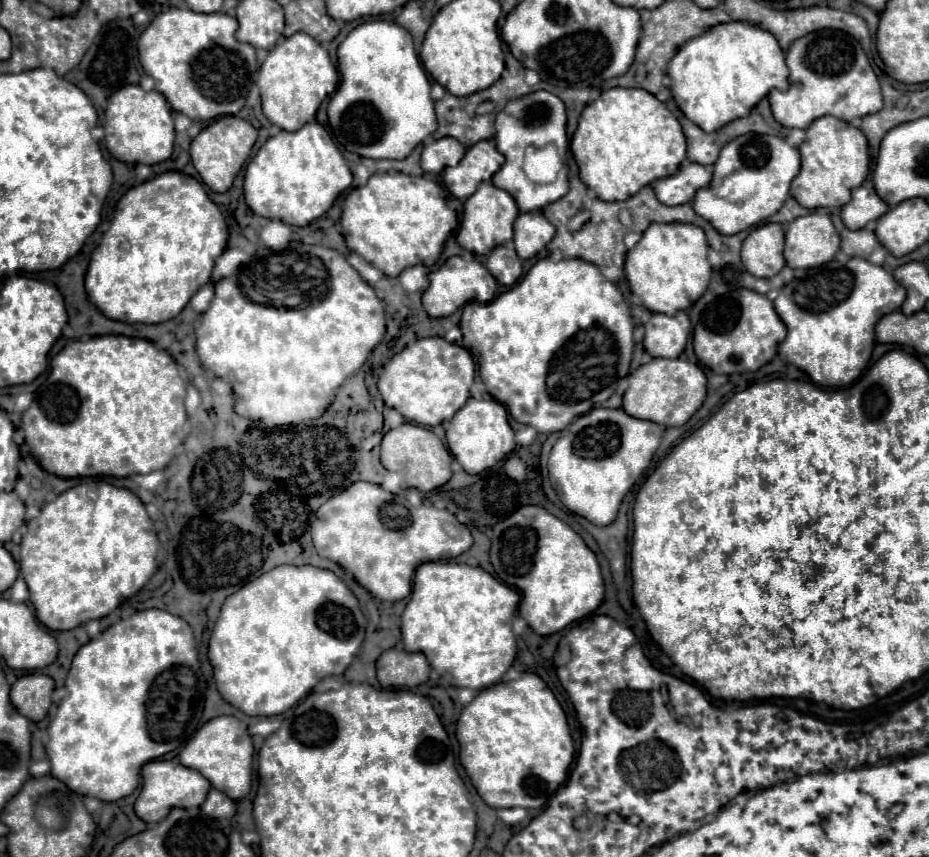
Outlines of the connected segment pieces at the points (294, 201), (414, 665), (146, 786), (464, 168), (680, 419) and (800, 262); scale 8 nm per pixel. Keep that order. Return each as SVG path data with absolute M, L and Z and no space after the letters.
M312 121L294 133L280 131L258 149L246 167L244 197L246 205L260 217L306 227L324 215L350 183L352 173L342 153L336 149L326 129Z
M388 649L378 657L376 671L378 671L378 681L384 689L416 687L428 681L430 665L422 653Z
M154 759L142 767L141 776L141 791L134 803L134 811L146 823L162 821L174 807L180 809L200 807L202 801L206 799L206 793L210 791L210 783L202 777L202 773L188 769L176 760Z
M480 141L466 151L458 165L446 167L442 179L454 197L468 199L478 183L490 181L502 163L504 157L498 153L494 141Z
M652 359L632 371L628 383L630 387L624 393L622 409L636 419L654 421L664 427L684 425L706 399L706 375L696 363L684 359Z
M808 213L786 225L784 259L792 269L810 269L832 261L840 237L826 213Z

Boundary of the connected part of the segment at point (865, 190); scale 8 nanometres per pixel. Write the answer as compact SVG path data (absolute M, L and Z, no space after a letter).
M862 185L854 189L852 201L842 207L842 221L848 229L862 229L888 211L888 205L876 195L874 187Z

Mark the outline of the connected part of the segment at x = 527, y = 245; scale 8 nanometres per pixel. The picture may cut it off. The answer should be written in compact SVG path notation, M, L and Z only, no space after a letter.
M520 213L514 221L514 247L520 259L530 259L554 237L554 225L542 213Z

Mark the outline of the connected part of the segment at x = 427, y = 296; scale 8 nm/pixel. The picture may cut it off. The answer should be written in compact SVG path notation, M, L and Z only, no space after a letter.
M462 257L446 259L438 269L434 269L428 275L428 279L430 279L430 285L422 293L422 307L430 317L448 317L468 301L488 303L494 299L498 291L498 283L480 261L464 261Z

